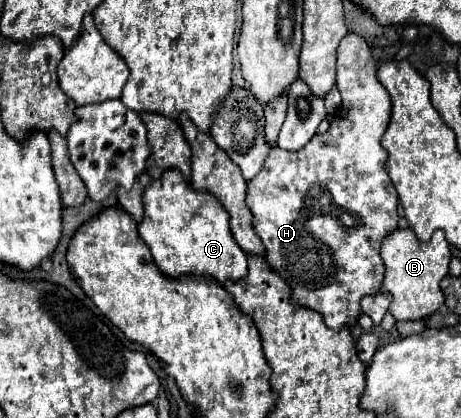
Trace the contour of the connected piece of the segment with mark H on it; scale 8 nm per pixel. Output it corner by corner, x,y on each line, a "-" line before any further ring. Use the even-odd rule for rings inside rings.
355,33
345,35
343,41
341,41
341,45
339,45
339,49
337,49
337,87
341,91
343,103
341,103
341,111
333,119
329,131
325,135
315,135
301,151
285,151
281,147
273,147
269,151
269,157
265,159
261,171
253,177
253,181
249,183
249,189
247,189
247,207
253,213
253,229
255,229
255,233
259,235
259,239
263,241
263,245
267,249
265,259
267,259
269,267
289,285
289,289
291,289
291,295
289,295
291,303
295,303
299,307
307,307
307,309
319,311
323,315
327,327
329,329
335,329
335,331
339,331
343,327
357,325
357,319
363,315
363,311
361,311
361,299
365,295
377,295
379,293
381,283
383,283
383,277
385,277
385,265
383,265
383,259
379,255
381,243
383,243
383,239
389,233
393,233
397,229
397,221
399,221
399,215
397,215
397,201
399,199
397,199
395,187
393,187
393,183
391,183
391,179
389,179
389,175
385,171
387,151
381,147
381,137
383,137
383,133
387,129
387,123
389,123
389,117
391,117
391,97
389,97
387,89
377,79
377,59
373,57
367,41
363,37
359,37
359,35
355,35
-
323,197
329,197
329,205
333,207
331,213
325,211
323,201
321,201
-
339,211
347,213
349,219
343,219
341,215
337,215

